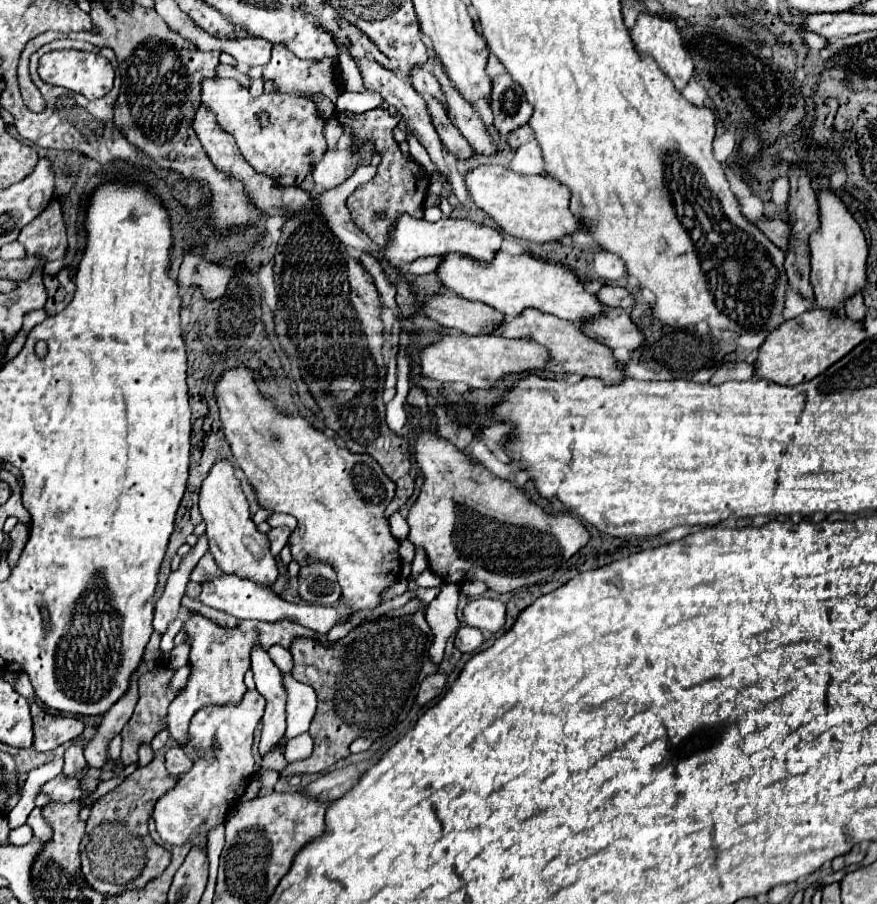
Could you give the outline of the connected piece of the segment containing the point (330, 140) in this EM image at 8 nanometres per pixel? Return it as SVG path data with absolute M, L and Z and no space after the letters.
M335 111L335 113L327 119L327 123L325 123L325 139L327 139L327 145L329 145L329 147L333 147L333 145L339 141L339 137L343 135L343 131L345 131L345 127L343 127L341 121L339 121L339 117L341 117L341 113Z

